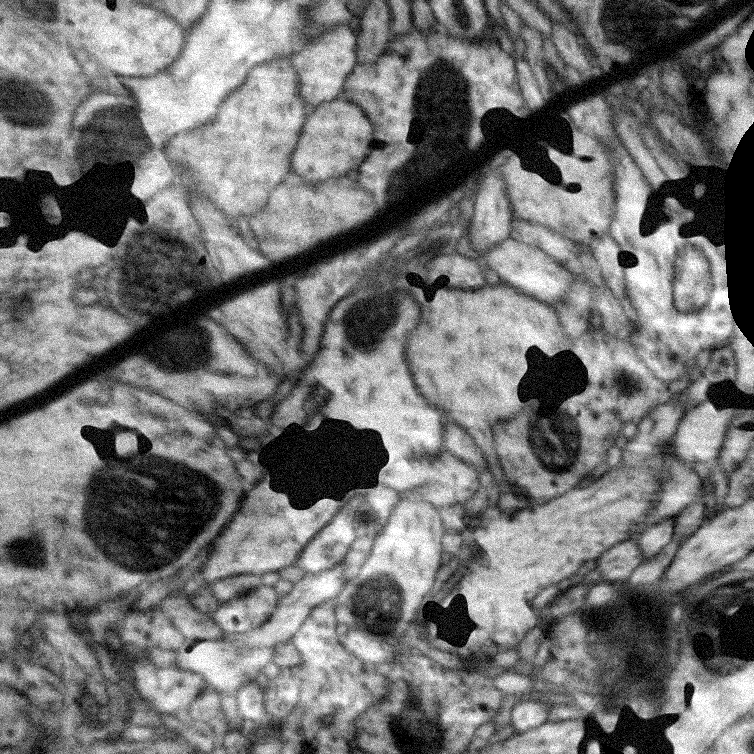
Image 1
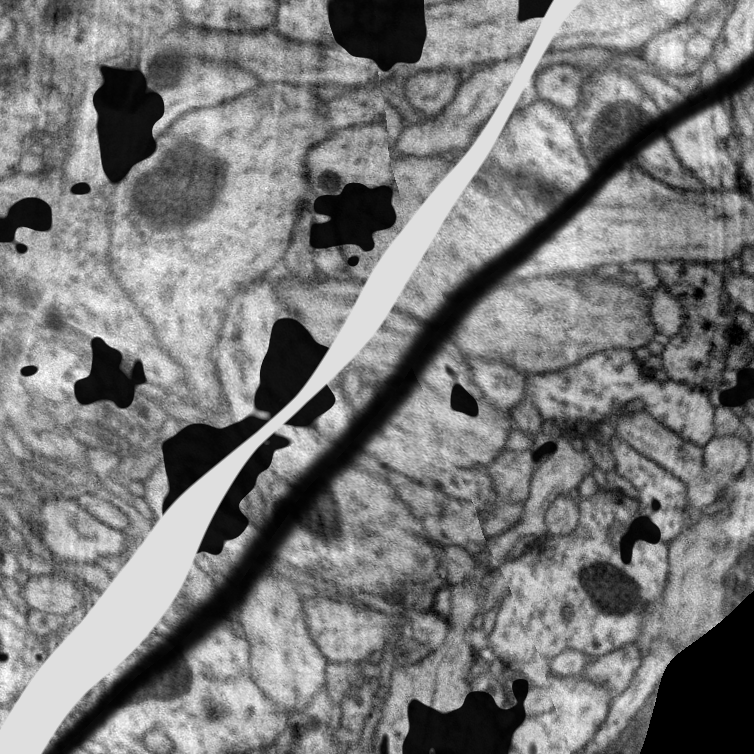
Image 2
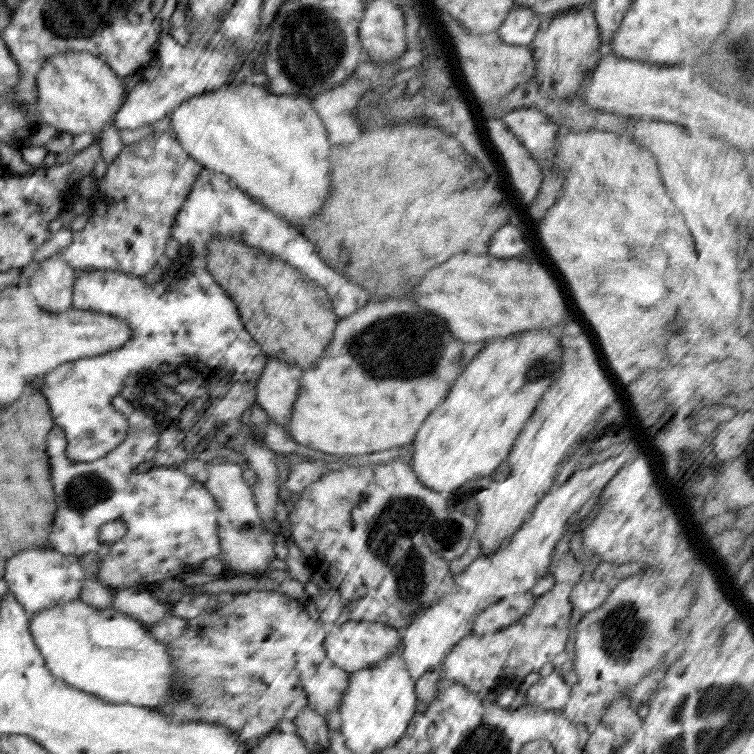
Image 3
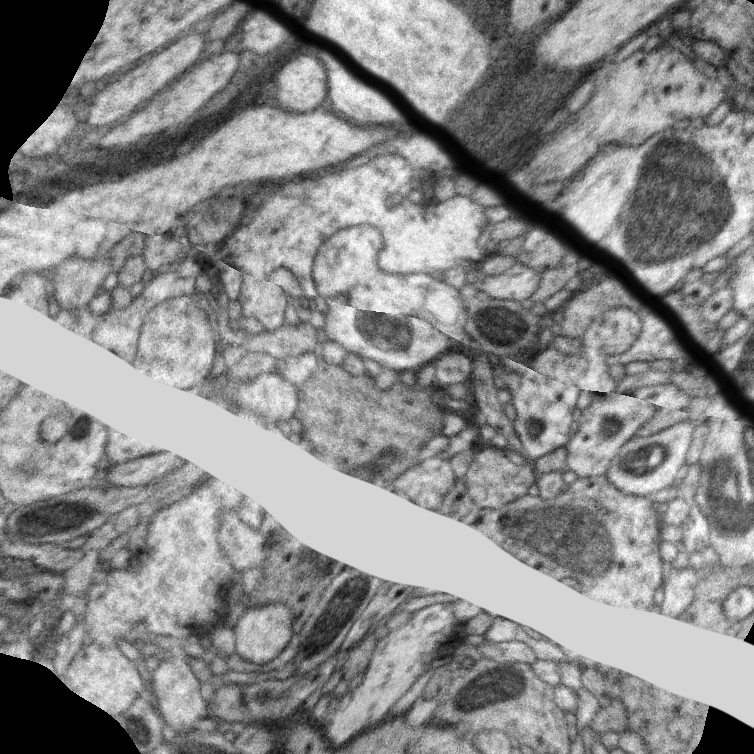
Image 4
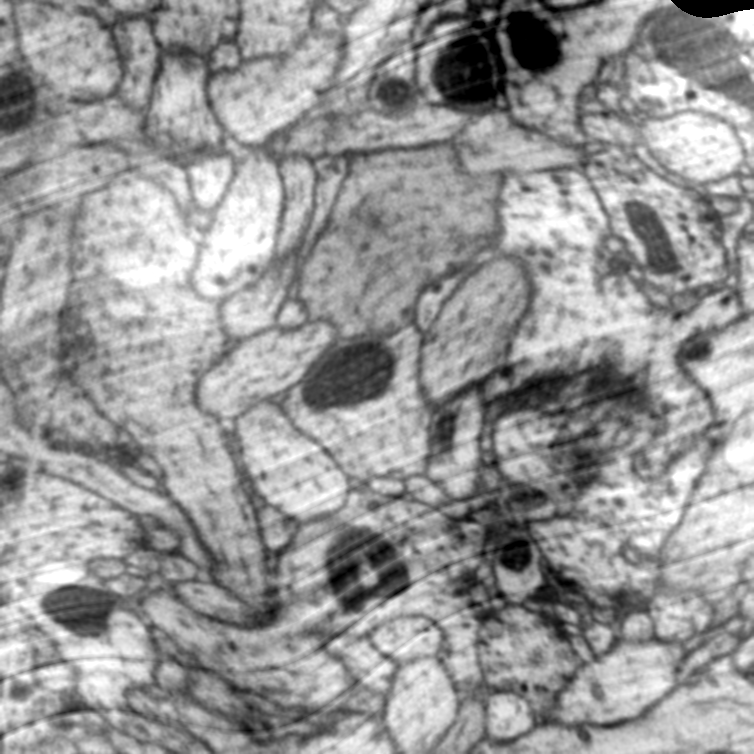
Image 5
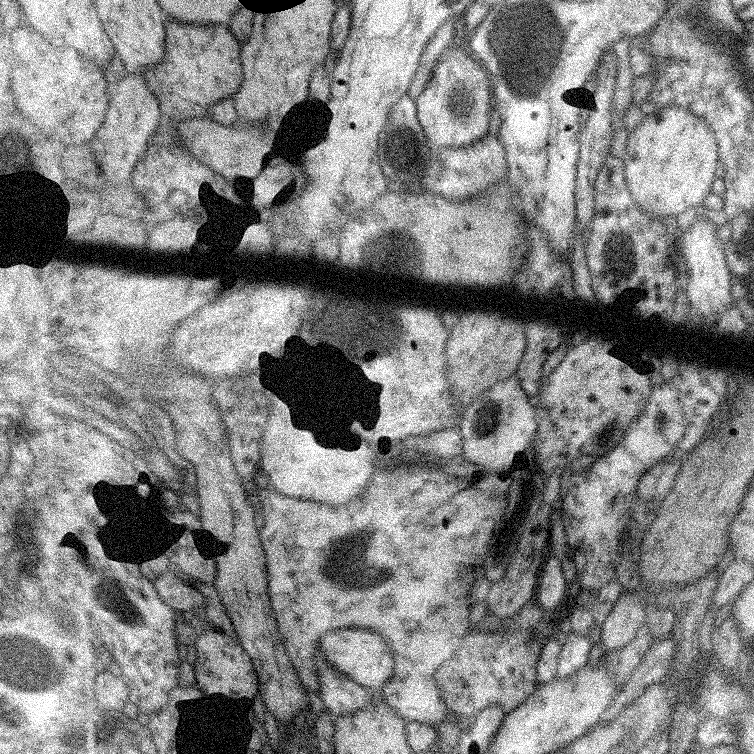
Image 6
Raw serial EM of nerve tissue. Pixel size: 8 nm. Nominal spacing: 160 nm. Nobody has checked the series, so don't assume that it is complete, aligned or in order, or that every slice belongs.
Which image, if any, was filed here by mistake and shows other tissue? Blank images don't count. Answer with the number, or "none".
4

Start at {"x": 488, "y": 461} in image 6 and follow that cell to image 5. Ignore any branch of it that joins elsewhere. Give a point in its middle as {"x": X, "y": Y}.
{"x": 454, "y": 464}

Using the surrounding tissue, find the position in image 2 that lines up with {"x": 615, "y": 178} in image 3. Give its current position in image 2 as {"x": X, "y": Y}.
{"x": 212, "y": 132}

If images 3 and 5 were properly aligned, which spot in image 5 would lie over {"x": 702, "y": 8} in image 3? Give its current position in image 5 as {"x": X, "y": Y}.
{"x": 53, "y": 42}

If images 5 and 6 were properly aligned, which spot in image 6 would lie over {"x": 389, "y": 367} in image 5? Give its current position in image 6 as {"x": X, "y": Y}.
{"x": 427, "y": 334}

